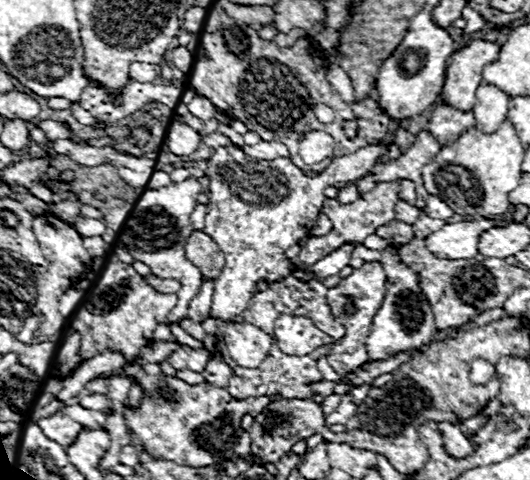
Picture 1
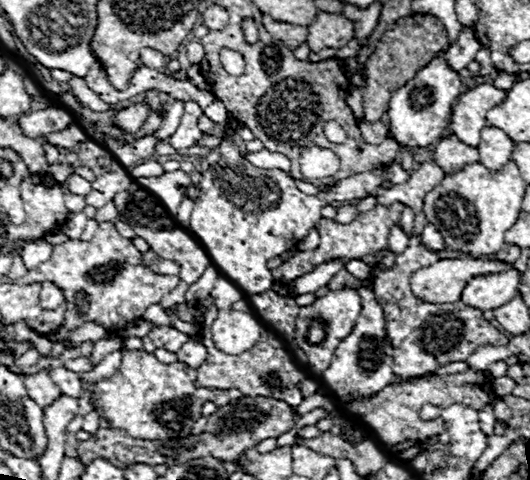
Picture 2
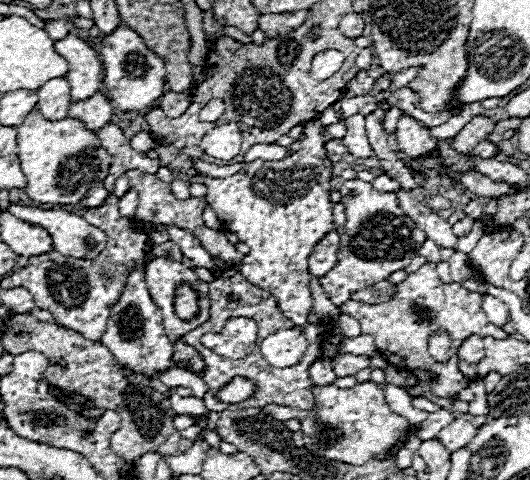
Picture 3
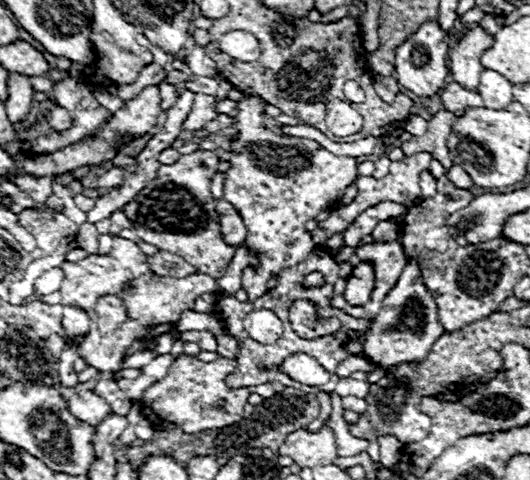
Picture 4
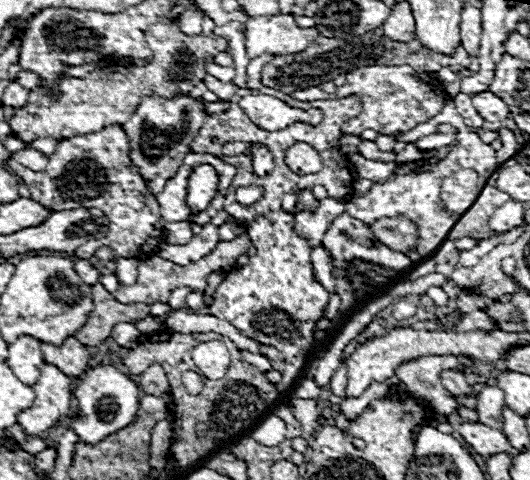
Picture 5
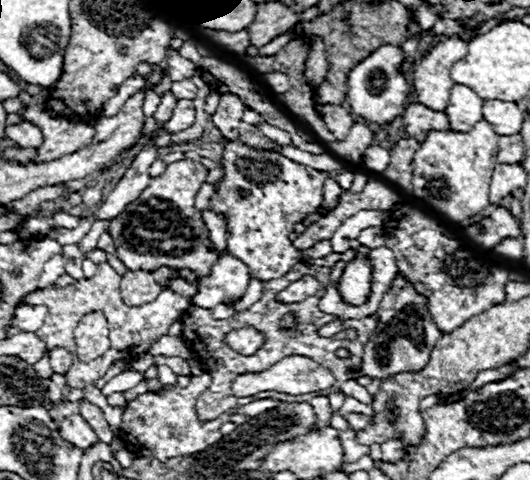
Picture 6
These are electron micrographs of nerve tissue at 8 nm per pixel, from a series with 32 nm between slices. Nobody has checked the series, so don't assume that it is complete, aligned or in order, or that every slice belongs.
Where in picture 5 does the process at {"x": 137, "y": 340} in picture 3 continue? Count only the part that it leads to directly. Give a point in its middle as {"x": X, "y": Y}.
{"x": 161, "y": 131}

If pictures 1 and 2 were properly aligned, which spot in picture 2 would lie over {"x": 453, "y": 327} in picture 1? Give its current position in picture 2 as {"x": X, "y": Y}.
{"x": 410, "y": 373}

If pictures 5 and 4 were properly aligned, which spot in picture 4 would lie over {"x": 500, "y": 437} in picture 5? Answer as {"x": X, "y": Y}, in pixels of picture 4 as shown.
{"x": 4, "y": 61}

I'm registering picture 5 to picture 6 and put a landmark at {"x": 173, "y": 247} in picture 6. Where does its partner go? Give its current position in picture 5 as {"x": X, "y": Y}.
{"x": 360, "y": 266}

